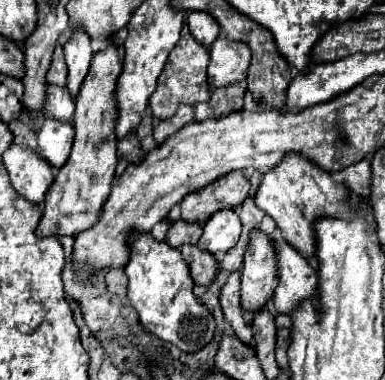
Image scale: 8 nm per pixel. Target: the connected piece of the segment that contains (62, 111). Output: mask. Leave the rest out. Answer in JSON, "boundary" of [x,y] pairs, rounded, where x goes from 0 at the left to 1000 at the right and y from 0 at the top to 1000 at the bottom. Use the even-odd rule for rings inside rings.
{"boundary":[[[122,224],[122,303],[143,313],[184,313],[195,292],[195,271],[174,255],[174,229],[132,229]]]}

